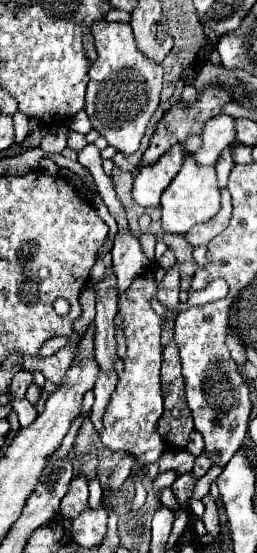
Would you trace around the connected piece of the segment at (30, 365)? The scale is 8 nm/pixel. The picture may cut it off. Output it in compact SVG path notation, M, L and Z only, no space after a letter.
M72 333L68 337L69 343L59 349L55 355L51 357L25 357L23 361L23 369L27 371L41 371L45 375L45 379L49 379L51 383L59 385L65 379L65 373L69 369L69 365L73 363L75 357L75 346L79 340L77 333Z

